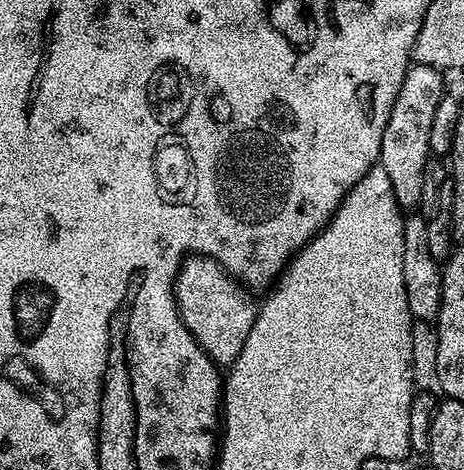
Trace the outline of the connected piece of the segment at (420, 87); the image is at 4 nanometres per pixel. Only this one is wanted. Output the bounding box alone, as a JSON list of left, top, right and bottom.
[378,65,446,208]

